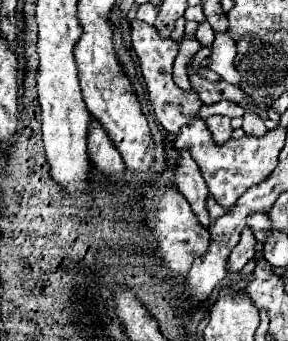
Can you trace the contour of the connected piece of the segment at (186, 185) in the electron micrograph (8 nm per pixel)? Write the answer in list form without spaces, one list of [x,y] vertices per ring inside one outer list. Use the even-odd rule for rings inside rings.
[[[179,150],[179,158],[175,162],[175,186],[191,204],[191,210],[197,216],[199,224],[203,228],[209,228],[211,220],[209,220],[209,212],[205,208],[207,196],[209,196],[208,189],[199,172],[199,166],[195,164],[195,160],[191,158],[191,154],[187,150]]]

